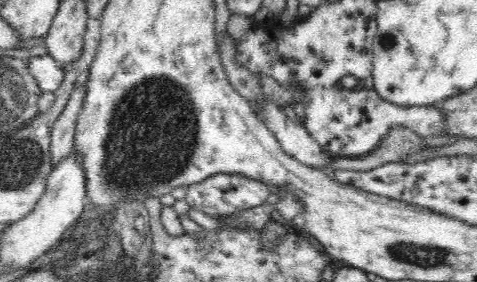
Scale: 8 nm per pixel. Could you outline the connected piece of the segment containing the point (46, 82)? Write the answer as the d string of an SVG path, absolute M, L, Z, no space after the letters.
M49 54L29 58L28 70L45 93L55 94L66 76L64 69Z

